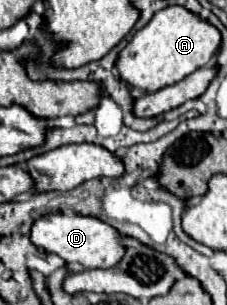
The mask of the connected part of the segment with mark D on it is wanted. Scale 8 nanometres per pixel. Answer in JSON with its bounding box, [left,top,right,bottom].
[31,211,125,269]

